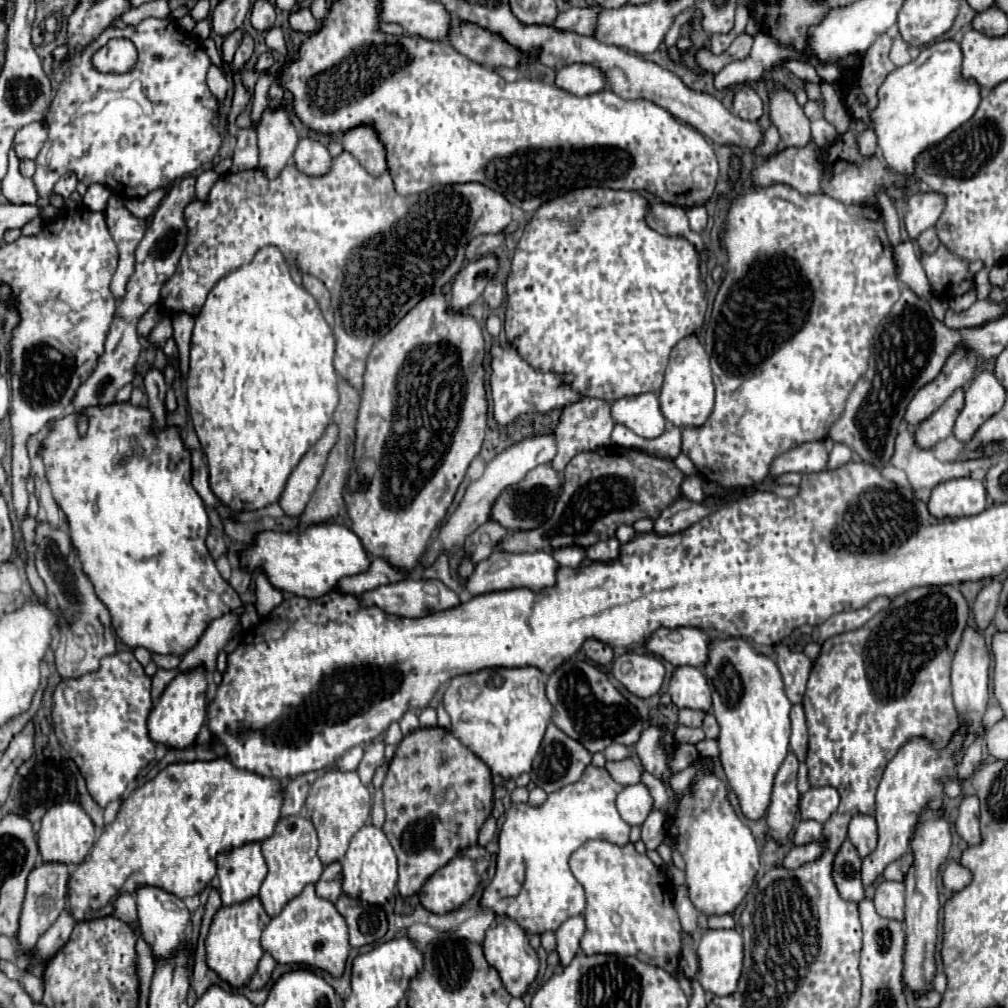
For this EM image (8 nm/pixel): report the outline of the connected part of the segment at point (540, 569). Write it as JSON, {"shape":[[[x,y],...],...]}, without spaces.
{"shape":[[[492,552],[490,558],[476,564],[474,574],[466,582],[466,590],[472,596],[496,592],[496,590],[508,590],[508,588],[530,588],[530,590],[542,590],[556,582],[554,572],[558,568],[558,562],[548,552],[524,552],[524,554],[508,554],[508,552]]]}

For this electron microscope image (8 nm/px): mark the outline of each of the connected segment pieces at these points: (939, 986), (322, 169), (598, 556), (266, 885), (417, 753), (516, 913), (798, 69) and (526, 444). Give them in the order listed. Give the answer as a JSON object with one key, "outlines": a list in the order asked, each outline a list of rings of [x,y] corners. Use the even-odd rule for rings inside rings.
{"outlines":[[[[936,954],[936,960],[938,960],[938,974],[934,978],[934,990],[944,994],[946,992],[946,974],[944,974],[944,968],[942,968],[942,956]]],[[[302,138],[294,152],[294,164],[300,172],[306,172],[306,176],[324,176],[330,170],[332,156],[320,142]]],[[[616,538],[600,540],[598,544],[592,544],[590,548],[586,548],[586,556],[596,562],[610,562],[618,558],[618,548],[620,548],[620,542]]],[[[304,816],[280,818],[274,828],[274,834],[262,842],[262,854],[268,864],[268,874],[260,888],[260,902],[270,918],[278,916],[280,910],[292,898],[296,898],[306,884],[314,884],[320,878],[322,862],[316,850],[318,850],[318,838],[316,838],[314,826]]],[[[418,728],[404,736],[396,748],[396,754],[388,766],[386,780],[382,784],[386,822],[384,832],[398,856],[398,892],[402,898],[418,892],[426,878],[438,868],[448,864],[460,850],[476,844],[478,830],[492,812],[492,776],[488,766],[478,760],[458,738],[444,728]]],[[[588,766],[582,778],[574,784],[568,784],[566,788],[560,788],[558,792],[548,794],[546,802],[540,806],[530,804],[512,804],[506,810],[506,820],[498,833],[498,858],[496,858],[496,876],[490,880],[490,884],[482,892],[480,906],[486,910],[492,910],[496,916],[510,916],[522,924],[522,928],[530,934],[544,934],[548,930],[556,932],[558,926],[584,912],[586,898],[584,888],[580,882],[570,874],[568,858],[570,854],[582,846],[586,840],[608,840],[612,844],[624,846],[628,842],[630,826],[616,814],[616,794],[622,790],[620,784],[612,780],[612,776],[604,768]]],[[[792,60],[792,62],[786,62],[786,66],[790,68],[790,72],[792,72],[794,76],[802,78],[804,82],[816,82],[816,84],[822,84],[822,82],[824,82],[810,64],[802,64],[802,62]]],[[[548,432],[548,434],[538,434],[538,436],[524,438],[524,440],[516,442],[516,444],[512,444],[512,446],[508,446],[494,460],[490,460],[486,464],[486,470],[484,470],[482,478],[474,480],[468,486],[468,490],[464,494],[464,500],[460,502],[458,510],[448,518],[448,522],[434,536],[434,540],[430,544],[430,554],[428,554],[426,564],[432,564],[440,552],[446,552],[446,554],[456,552],[464,544],[464,540],[490,518],[492,506],[496,504],[496,500],[504,492],[504,488],[518,484],[518,480],[522,480],[530,470],[534,470],[540,464],[552,462],[554,456],[556,456],[556,436],[554,436],[554,432]]]]}

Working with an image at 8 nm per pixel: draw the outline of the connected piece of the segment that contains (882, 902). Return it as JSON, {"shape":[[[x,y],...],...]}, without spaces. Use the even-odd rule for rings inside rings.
{"shape":[[[884,880],[876,888],[874,906],[876,906],[876,912],[880,916],[902,922],[902,918],[904,918],[904,884]]]}

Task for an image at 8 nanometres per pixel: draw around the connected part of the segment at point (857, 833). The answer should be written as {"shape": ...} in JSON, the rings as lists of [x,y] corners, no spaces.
{"shape":[[[854,816],[848,826],[848,838],[856,846],[860,858],[866,858],[876,848],[878,832],[876,832],[876,820],[872,816]]]}

